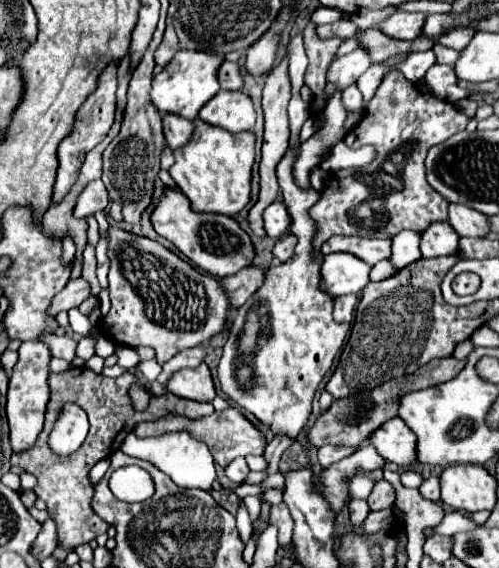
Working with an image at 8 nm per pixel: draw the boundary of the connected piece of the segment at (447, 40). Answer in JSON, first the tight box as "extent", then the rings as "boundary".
{"extent":[438,28,477,51],"boundary":[[[462,28],[453,30],[450,33],[441,36],[438,43],[454,48],[458,51],[463,50],[471,41],[471,38],[476,34],[477,30],[473,28]]]}

